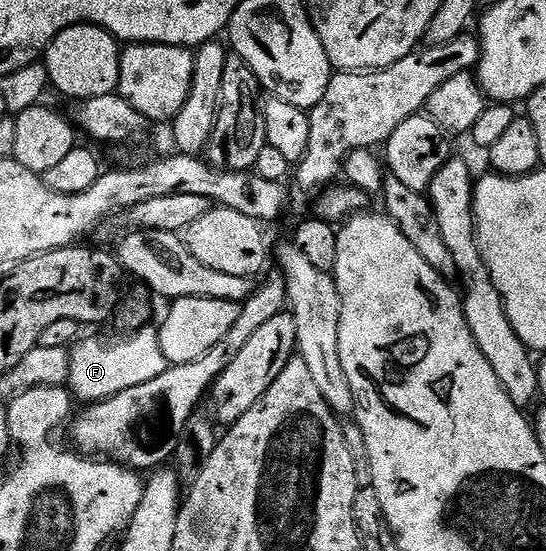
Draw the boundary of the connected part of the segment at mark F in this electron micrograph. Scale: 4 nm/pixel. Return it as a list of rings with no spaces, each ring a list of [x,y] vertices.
[[[148,324],[142,326],[140,330],[133,330],[126,336],[119,337],[123,338],[117,339],[116,342],[107,342],[104,346],[95,338],[85,339],[86,337],[84,337],[70,347],[68,356],[69,374],[66,385],[72,395],[78,401],[80,398],[83,404],[100,402],[102,398],[112,398],[117,396],[117,392],[125,392],[128,388],[137,388],[137,384],[149,384],[149,380],[157,380],[157,376],[161,376],[161,372],[167,370],[169,363],[165,351],[161,349],[161,336],[159,335],[158,325]]]

